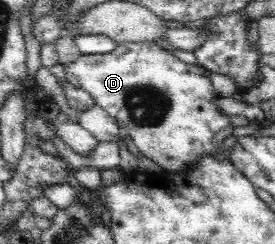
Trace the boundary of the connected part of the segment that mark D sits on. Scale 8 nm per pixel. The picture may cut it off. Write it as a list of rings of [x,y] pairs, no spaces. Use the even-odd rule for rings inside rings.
[[[154,41],[124,42],[110,53],[80,54],[74,61],[66,62],[63,67],[66,81],[88,92],[93,101],[114,118],[118,127],[130,135],[138,151],[158,164],[163,172],[178,173],[204,153],[218,151],[216,135],[231,126],[228,116],[222,114],[214,104],[214,100],[220,97],[215,95],[210,80],[203,74],[206,69],[179,60]]]

